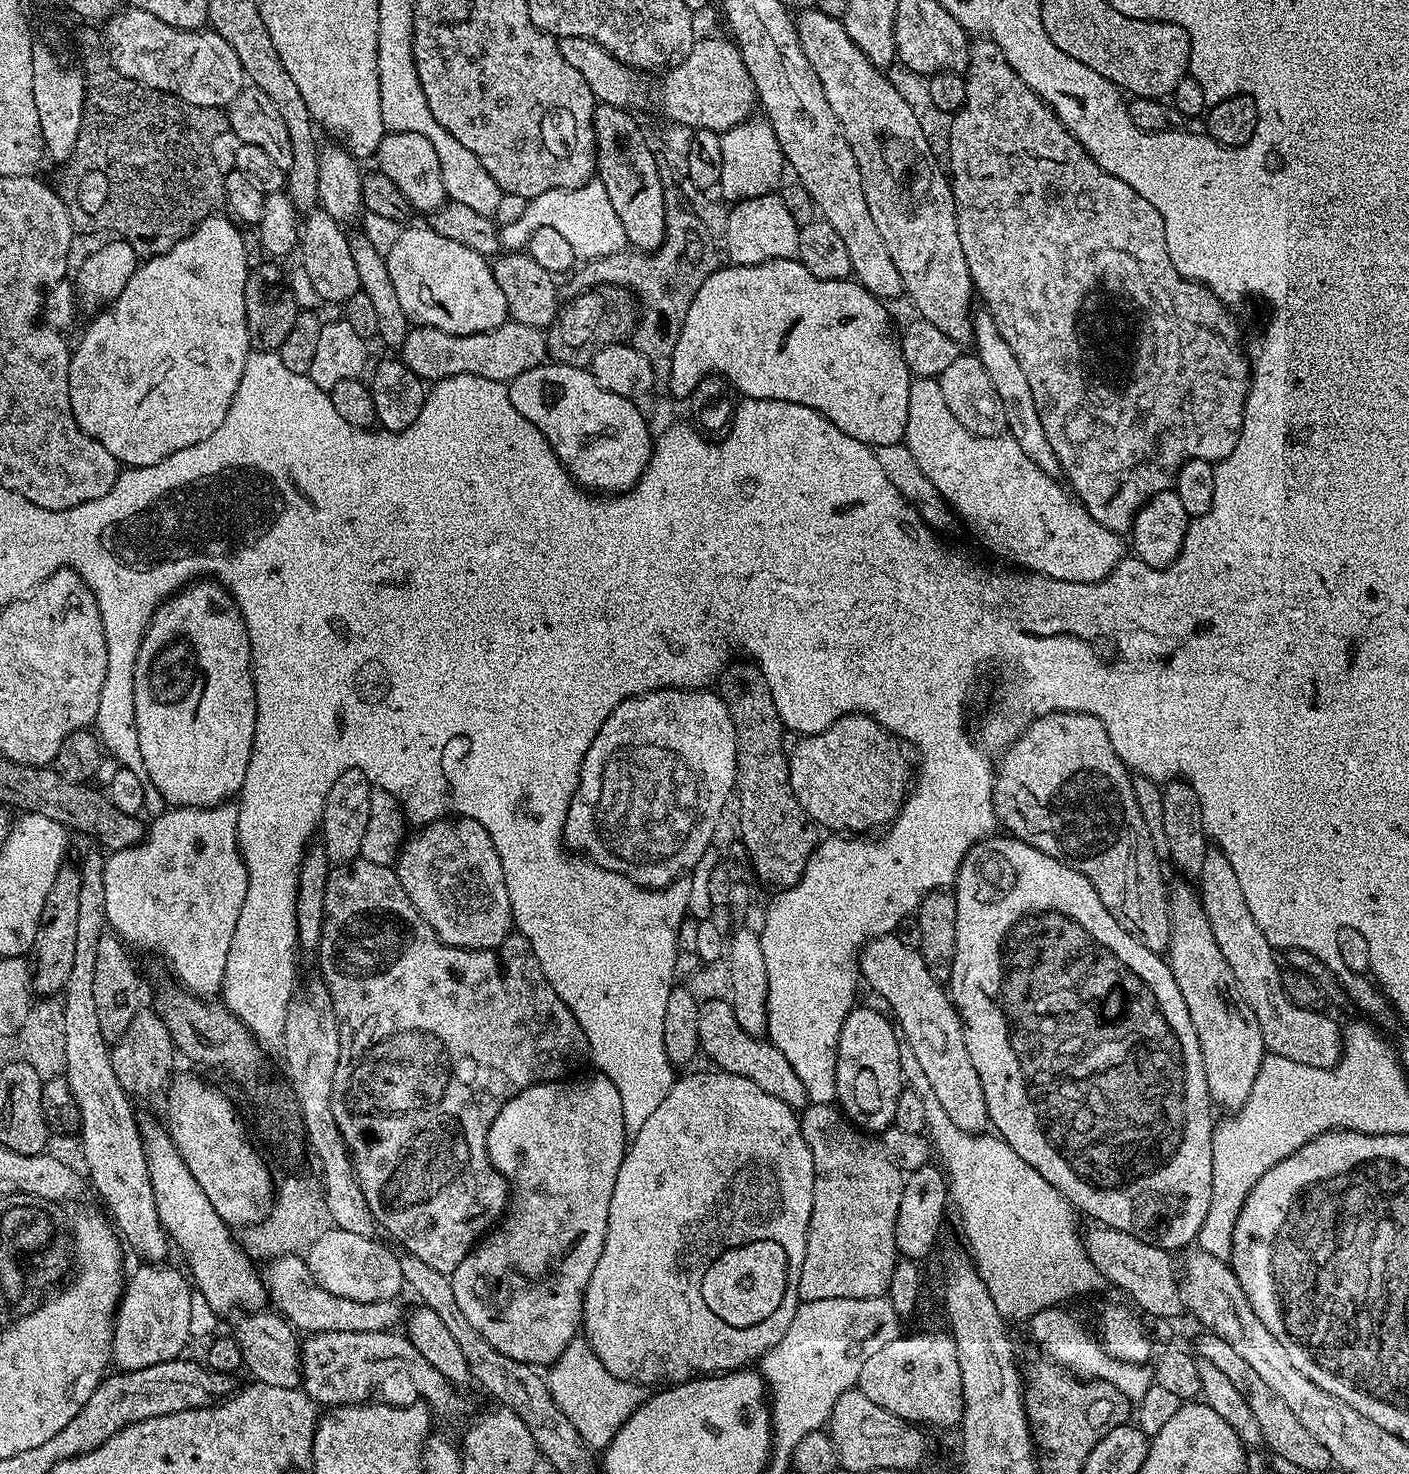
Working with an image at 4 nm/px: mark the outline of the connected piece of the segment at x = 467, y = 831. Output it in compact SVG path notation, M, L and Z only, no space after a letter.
M457 816L433 820L413 832L404 840L394 867L414 910L432 927L440 944L449 949L499 948L514 925L506 890L492 890L490 918L486 898L478 896L476 868L502 868L488 831L476 820Z

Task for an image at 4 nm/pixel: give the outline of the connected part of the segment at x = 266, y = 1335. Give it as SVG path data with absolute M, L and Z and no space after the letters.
M270 1310L242 1312L234 1319L232 1335L241 1348L243 1367L249 1370L252 1378L257 1383L282 1389L299 1387L302 1382L300 1340L292 1325L279 1313Z

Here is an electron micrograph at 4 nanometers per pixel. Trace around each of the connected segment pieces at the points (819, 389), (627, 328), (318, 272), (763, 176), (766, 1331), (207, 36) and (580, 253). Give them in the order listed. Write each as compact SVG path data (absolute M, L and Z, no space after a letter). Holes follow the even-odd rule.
M799 259L721 266L710 274L710 278L706 278L706 282L702 282L698 294L694 294L694 302L690 302L690 310L686 310L686 322L682 322L682 334L678 334L678 346L686 346L686 360L698 360L698 374L723 376L741 397L801 404L814 410L819 416L825 416L827 420L834 422L834 426L838 426L838 430L842 430L842 434L856 440L860 437L860 404L864 418L864 394L868 394L868 382L874 382L874 376L884 376L884 356L898 354L900 349L897 329L892 329L892 320L883 307L887 308L855 279L819 280L814 278L814 274L810 274L810 270L806 270L806 266L800 264Z
M619 284L607 285L603 296L596 292L575 302L568 302L559 309L555 320L546 328L548 356L557 364L569 364L575 368L591 365L594 354L607 344L623 344L636 330L638 301L629 289Z
M317 206L303 217L298 245L298 263L305 268L319 299L324 302L329 300L336 306L343 305L344 301L360 291L358 270L354 267L354 258L350 258L349 233L340 228L343 227L339 221L330 218L330 214Z
M749 118L719 135L722 146L722 172L718 192L721 192L728 202L775 193L780 184L780 175L786 172L786 161L772 127L763 119Z
M719 1070L711 1071L692 1072L681 1080L679 1077L673 1083L670 1094L666 1094L662 1101L661 1113L688 1116L688 1124L680 1124L676 1116L664 1117L664 1114L660 1114L654 1122L649 1122L631 1137L622 1166L618 1166L618 1178L614 1178L614 1194L610 1194L610 1218L606 1222L606 1244L602 1246L602 1258L598 1258L598 1266L594 1266L594 1274L590 1274L590 1284L584 1291L582 1332L589 1346L594 1354L598 1354L602 1366L606 1366L610 1374L641 1386L678 1385L701 1374L726 1373L759 1361L760 1357L778 1346L778 1342L782 1342L782 1334L790 1330L790 1322L794 1322L796 1308L802 1302L798 1294L798 1278L802 1274L802 1258L806 1258L806 1238L814 1206L814 1158L810 1158L810 1146L806 1146L806 1138L802 1138L800 1117L786 1102L766 1094L750 1078ZM724 1100L736 1100L736 1108L728 1104L728 1124L732 1124L732 1132L736 1132L736 1136L728 1136L728 1140L720 1140L724 1132L720 1132L720 1124L716 1124L716 1120L720 1120ZM720 1156L736 1156L736 1232L720 1232L720 1168L724 1168L724 1160L720 1160ZM603 1272L608 1284L599 1284Z
M128 6L126 10L117 10L103 25L102 31L108 39L107 55L113 68L117 68L122 75L138 82L147 88L159 92L168 92L194 106L203 108L227 109L228 103L235 98L244 87L246 77L242 70L242 62L238 62L238 54L234 54L230 42L222 38L222 34L211 30L197 30L195 28L175 28L162 18L154 18L154 14L146 14L146 10Z
M599 178L587 180L580 188L546 190L546 194L538 194L523 207L524 216L508 224L512 229L513 249L527 249L530 234L534 234L534 230L540 230L542 226L559 230L566 237L566 242L570 242L570 247L574 249L576 259L580 262L602 258L606 254L618 254L625 251L628 244L626 230L622 230L622 221L614 211L610 194L606 194L606 186L602 186Z

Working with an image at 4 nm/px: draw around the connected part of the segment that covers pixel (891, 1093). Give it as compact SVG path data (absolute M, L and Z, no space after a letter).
M853 1007L842 1023L836 1046L836 1100L844 1115L869 1134L893 1127L892 1119L900 1108L900 1091L904 1088L904 1076L900 1073L902 1040L893 1021L885 1016L876 1008Z

